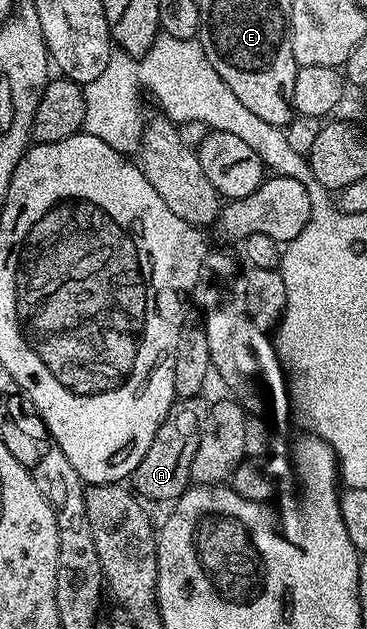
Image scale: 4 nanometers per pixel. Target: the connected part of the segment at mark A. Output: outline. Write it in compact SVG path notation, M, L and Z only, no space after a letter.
M199 396L176 399L171 405L169 414L165 414L165 422L157 426L157 434L153 434L153 442L149 442L149 450L145 450L145 458L137 462L135 471L129 477L130 487L144 501L174 502L187 491L192 483L193 454L197 454L197 442L201 438L201 426L205 422L208 407L208 401L203 401Z

